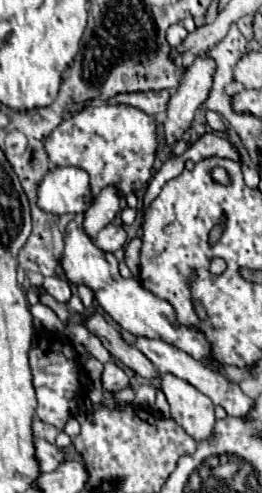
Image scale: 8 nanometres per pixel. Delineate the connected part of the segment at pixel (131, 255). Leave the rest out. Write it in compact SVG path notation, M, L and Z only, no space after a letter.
M136 237L136 239L132 239L132 241L128 241L128 245L126 245L126 263L128 263L128 267L130 267L130 271L134 273L134 277L138 279L138 255L140 255L140 245L142 245L142 241Z

